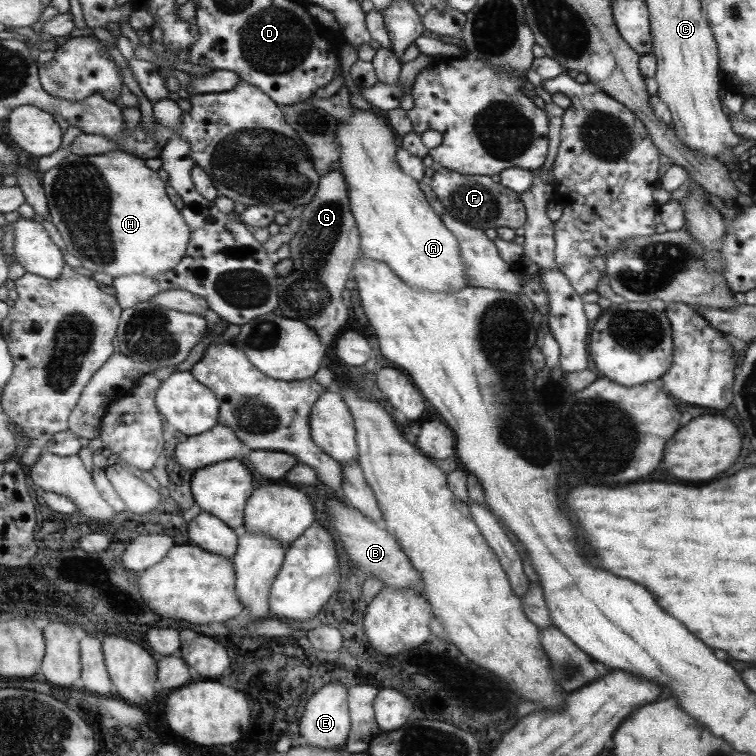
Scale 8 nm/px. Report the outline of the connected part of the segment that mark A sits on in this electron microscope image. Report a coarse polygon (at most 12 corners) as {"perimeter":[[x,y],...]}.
{"perimeter":[[378,114],[339,120],[362,255],[430,292],[470,286],[457,237]]}

